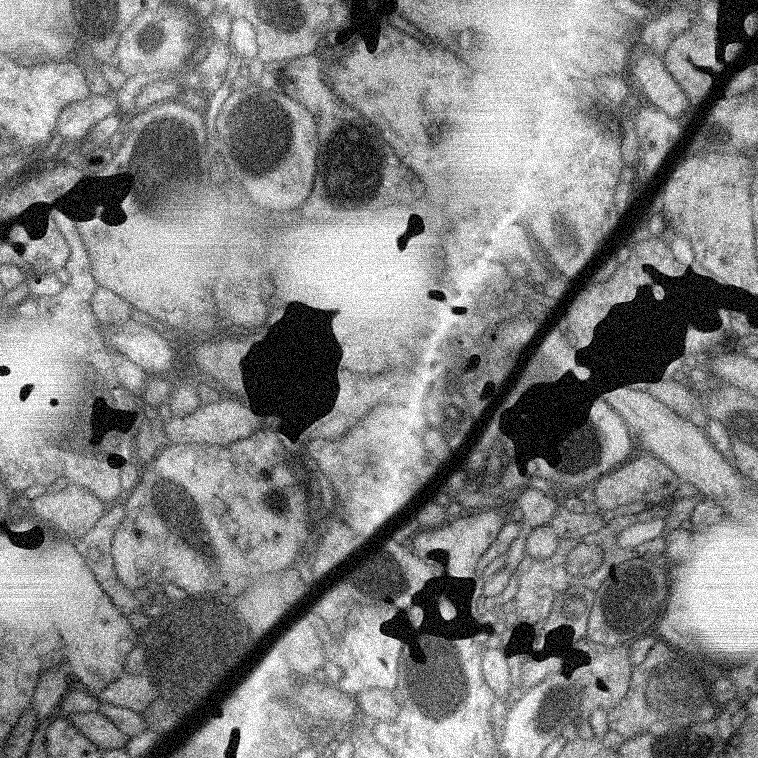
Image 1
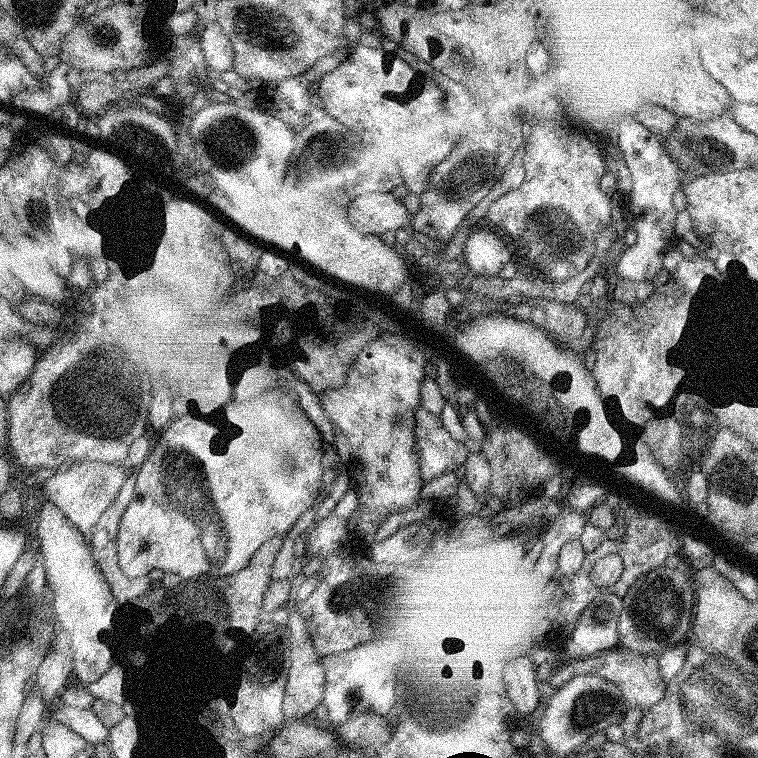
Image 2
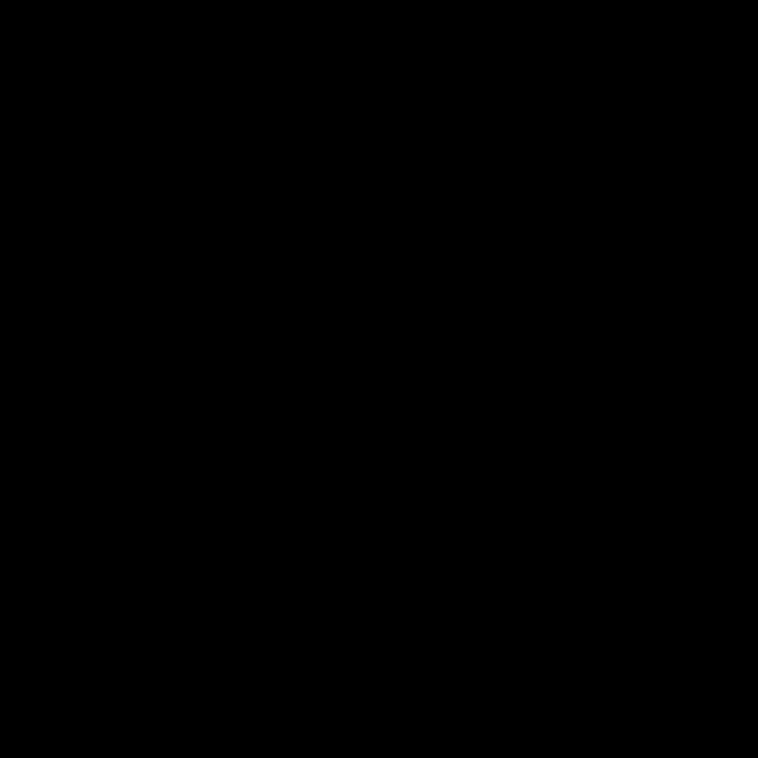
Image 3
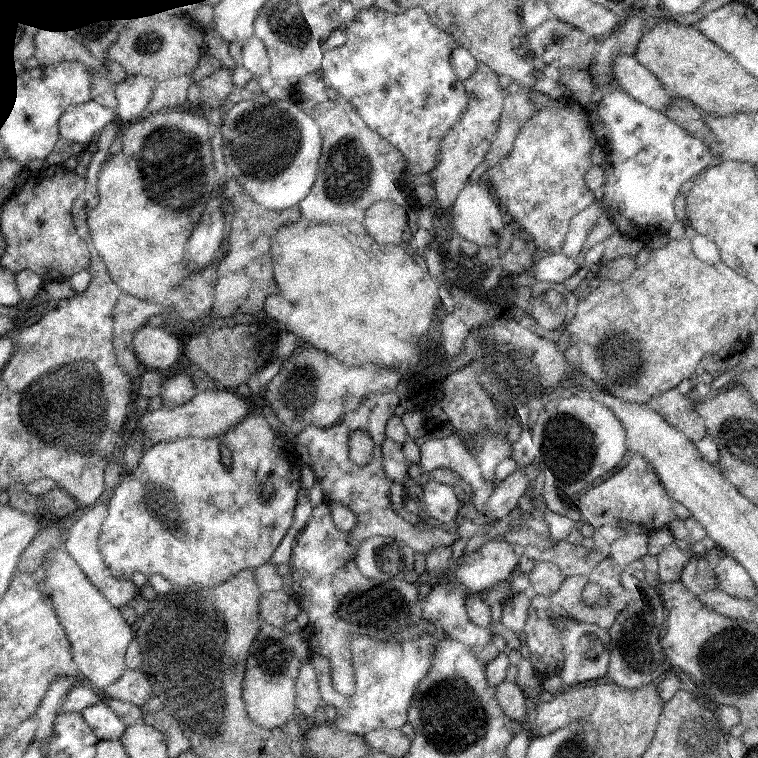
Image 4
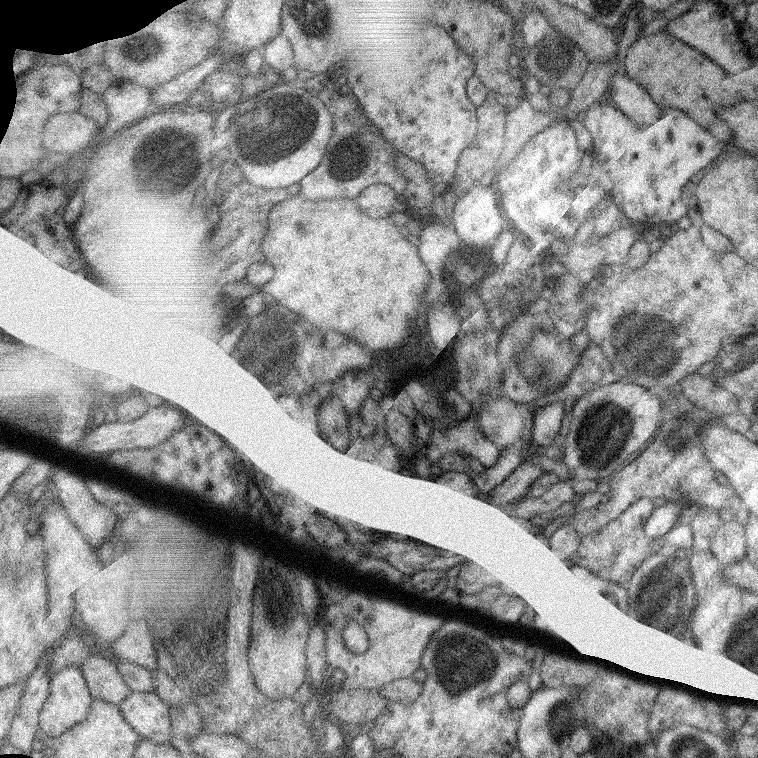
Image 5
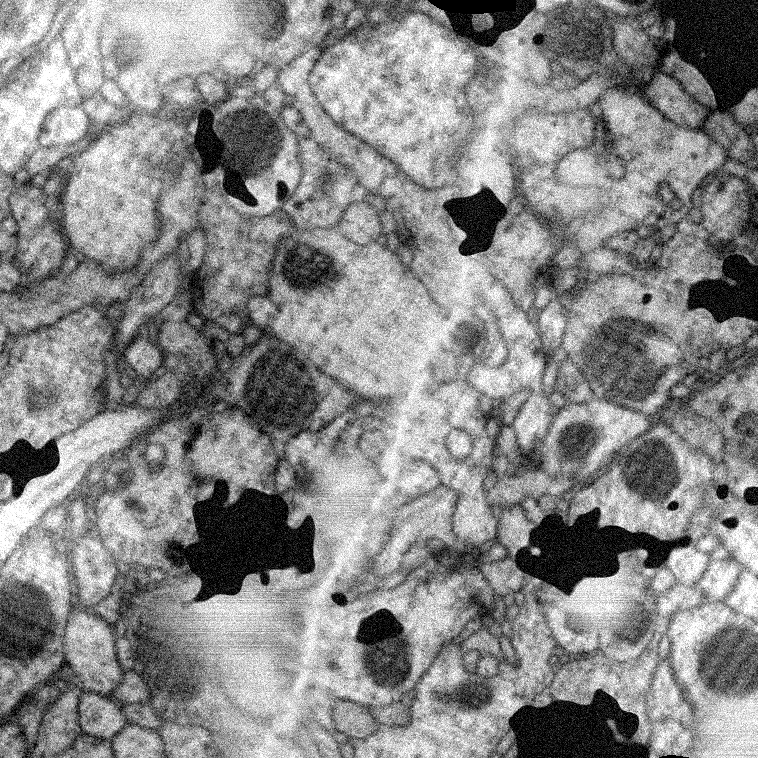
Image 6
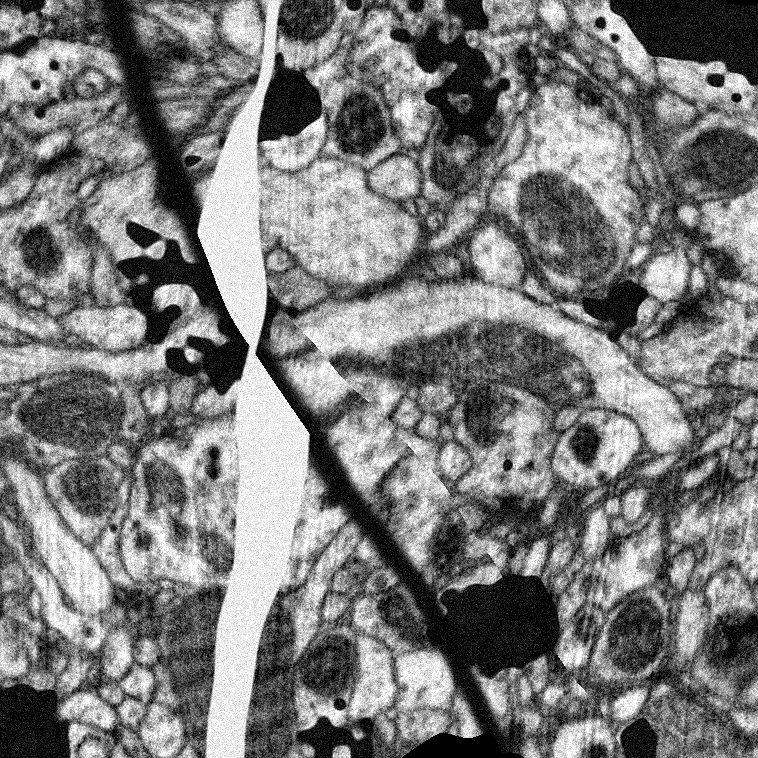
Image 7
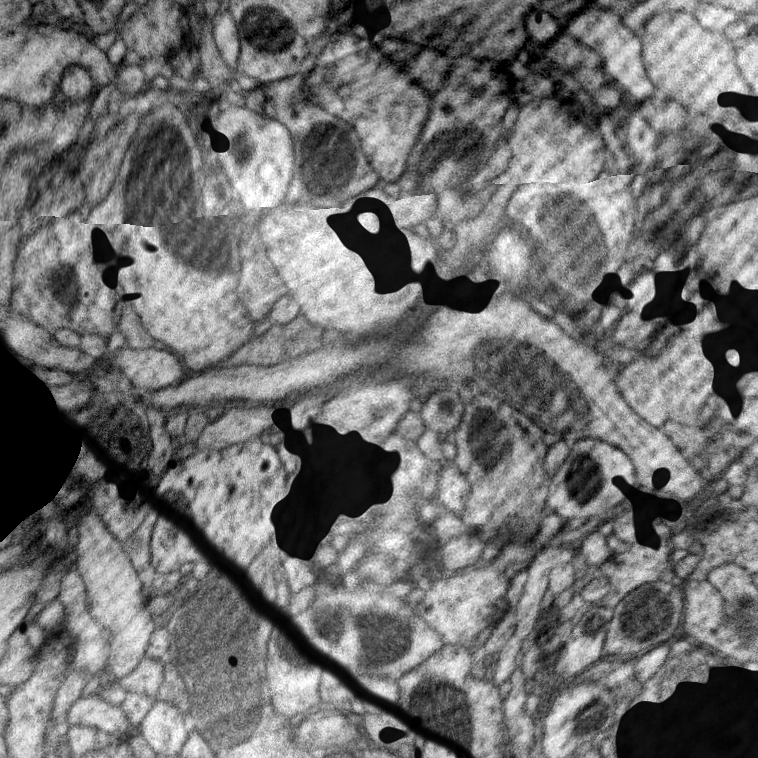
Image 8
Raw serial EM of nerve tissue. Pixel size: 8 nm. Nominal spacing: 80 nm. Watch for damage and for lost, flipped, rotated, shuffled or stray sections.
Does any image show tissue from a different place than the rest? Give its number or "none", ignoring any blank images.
none

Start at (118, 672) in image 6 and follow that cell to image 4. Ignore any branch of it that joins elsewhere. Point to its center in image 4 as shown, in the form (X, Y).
(99, 634)

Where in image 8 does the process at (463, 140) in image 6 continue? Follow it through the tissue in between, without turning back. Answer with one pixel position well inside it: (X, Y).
(354, 82)

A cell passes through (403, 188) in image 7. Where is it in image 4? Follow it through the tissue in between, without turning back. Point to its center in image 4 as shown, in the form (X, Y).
(385, 222)

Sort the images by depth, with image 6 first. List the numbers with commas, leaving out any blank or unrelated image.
6, 5, 4, 1, 2, 8, 7

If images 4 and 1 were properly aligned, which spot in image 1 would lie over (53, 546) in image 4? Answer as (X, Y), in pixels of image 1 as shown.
(65, 548)

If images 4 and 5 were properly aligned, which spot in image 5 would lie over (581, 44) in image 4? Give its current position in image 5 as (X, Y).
(573, 61)

